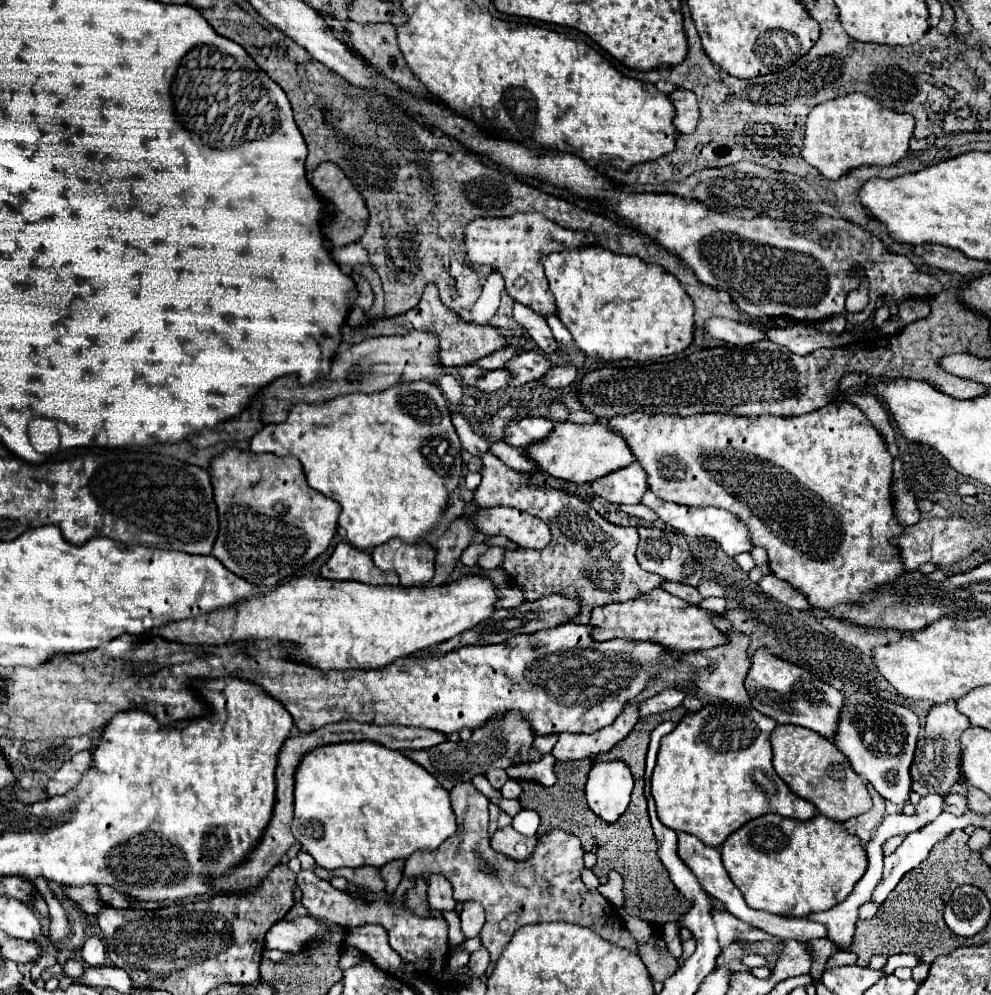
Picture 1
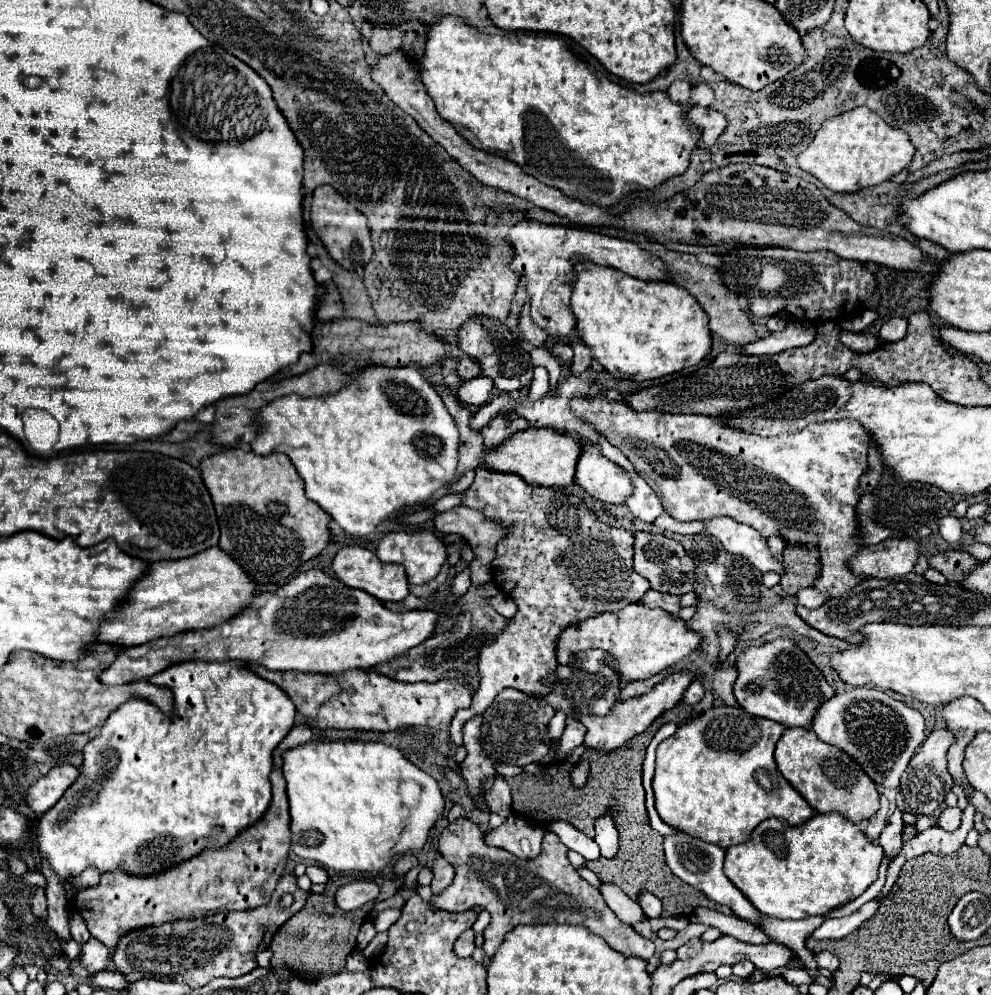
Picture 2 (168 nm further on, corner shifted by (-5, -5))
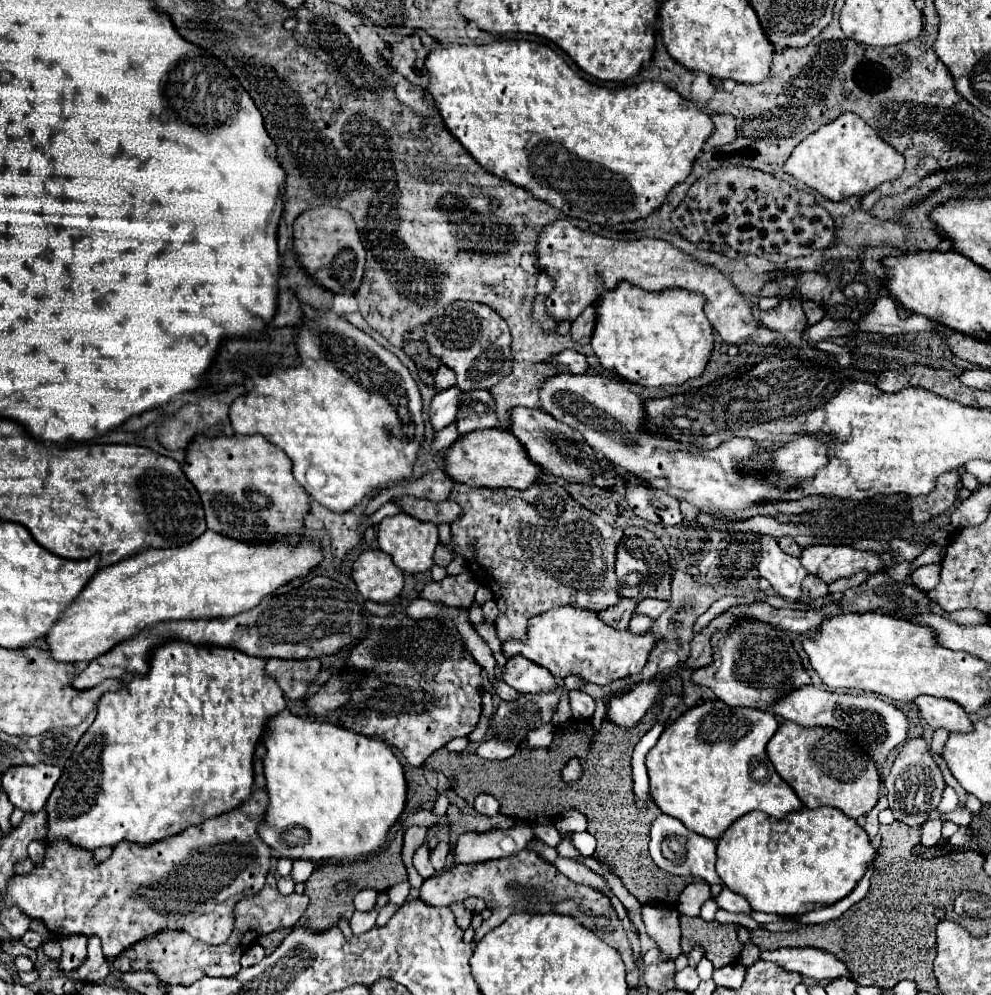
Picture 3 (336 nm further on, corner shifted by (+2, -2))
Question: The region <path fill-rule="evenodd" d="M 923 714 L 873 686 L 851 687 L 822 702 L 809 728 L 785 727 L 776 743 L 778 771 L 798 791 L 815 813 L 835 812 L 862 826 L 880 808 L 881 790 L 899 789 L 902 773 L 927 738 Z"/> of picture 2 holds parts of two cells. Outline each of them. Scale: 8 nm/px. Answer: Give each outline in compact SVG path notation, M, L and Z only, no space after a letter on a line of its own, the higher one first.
M873 686L851 687L822 702L809 729L818 739L853 756L879 789L899 789L902 773L927 738L923 714Z
M785 727L776 743L774 759L778 771L798 791L815 813L835 812L862 826L880 808L881 790L863 772L853 756L822 742L809 728Z

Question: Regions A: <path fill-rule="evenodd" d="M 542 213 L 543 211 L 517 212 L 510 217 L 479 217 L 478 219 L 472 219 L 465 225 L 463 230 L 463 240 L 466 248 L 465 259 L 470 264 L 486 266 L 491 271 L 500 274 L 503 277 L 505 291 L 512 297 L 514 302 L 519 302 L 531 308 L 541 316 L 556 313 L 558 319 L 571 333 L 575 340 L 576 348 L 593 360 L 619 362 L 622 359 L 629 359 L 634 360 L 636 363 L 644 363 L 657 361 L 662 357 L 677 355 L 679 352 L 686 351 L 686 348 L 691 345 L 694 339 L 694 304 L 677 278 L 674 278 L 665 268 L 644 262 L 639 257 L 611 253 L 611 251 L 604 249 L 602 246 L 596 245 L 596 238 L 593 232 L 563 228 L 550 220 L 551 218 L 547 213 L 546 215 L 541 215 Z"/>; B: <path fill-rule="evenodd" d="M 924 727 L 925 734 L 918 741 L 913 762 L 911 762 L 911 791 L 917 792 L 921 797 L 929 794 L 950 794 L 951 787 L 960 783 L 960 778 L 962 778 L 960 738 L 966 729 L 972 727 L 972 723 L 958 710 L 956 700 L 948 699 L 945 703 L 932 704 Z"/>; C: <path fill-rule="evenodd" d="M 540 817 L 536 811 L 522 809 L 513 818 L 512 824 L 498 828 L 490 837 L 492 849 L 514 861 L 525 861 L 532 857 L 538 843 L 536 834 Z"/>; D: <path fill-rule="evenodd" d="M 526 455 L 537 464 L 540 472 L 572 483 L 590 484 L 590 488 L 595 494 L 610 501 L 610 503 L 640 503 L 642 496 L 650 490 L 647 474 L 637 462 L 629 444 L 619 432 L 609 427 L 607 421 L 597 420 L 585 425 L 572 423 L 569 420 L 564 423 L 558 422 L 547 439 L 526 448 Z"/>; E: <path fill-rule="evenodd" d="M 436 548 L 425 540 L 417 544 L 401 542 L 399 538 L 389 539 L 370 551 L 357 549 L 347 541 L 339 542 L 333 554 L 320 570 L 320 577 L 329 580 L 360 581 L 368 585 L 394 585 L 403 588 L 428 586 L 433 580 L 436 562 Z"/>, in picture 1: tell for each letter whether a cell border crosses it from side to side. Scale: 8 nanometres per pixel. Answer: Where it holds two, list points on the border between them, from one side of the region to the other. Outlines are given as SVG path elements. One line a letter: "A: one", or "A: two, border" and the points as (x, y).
A: two, border (595, 244), (550, 252), (540, 259), (549, 290), (554, 298), (556, 312)
B: one
C: two, border (511, 825), (522, 834), (535, 836)
D: two, border (636, 462), (631, 462), (627, 466), (610, 471), (590, 484)
E: two, border (369, 551), (372, 561), (382, 570), (392, 570), (397, 575), (400, 585)

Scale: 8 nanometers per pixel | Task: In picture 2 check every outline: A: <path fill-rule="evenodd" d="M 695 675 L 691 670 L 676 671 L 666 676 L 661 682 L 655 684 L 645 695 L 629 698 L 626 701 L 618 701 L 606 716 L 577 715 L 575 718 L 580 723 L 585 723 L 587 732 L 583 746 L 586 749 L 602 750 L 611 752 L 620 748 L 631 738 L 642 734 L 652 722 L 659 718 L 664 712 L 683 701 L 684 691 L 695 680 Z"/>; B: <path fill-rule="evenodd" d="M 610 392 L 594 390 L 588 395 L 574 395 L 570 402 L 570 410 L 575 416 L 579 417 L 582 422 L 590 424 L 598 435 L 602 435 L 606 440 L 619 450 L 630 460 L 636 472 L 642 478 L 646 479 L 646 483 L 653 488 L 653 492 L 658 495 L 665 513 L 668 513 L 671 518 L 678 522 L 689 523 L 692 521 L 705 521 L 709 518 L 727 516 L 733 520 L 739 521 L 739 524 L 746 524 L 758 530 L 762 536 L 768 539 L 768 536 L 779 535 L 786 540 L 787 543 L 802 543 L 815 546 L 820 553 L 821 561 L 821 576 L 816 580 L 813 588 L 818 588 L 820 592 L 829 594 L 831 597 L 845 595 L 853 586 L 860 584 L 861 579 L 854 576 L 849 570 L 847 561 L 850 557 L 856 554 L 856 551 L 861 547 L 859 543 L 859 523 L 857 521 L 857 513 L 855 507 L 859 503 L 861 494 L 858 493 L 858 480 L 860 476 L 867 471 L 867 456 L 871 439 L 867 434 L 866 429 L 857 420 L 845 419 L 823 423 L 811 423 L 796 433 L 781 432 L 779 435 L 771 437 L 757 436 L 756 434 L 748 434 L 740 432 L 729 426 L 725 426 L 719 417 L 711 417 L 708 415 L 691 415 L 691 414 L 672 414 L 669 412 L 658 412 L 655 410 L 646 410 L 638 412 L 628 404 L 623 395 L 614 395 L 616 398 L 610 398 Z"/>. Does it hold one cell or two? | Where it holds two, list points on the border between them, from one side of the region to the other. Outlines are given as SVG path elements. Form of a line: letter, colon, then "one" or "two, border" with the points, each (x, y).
A: one
B: one

